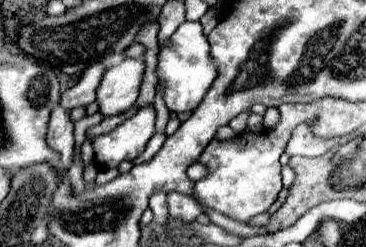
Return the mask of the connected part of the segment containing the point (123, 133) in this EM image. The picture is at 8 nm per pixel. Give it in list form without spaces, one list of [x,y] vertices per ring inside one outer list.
[[[152,106],[140,108],[132,118],[118,124],[108,134],[102,134],[92,140],[96,164],[104,168],[114,168],[122,160],[132,160],[140,156],[154,136],[156,110]]]

